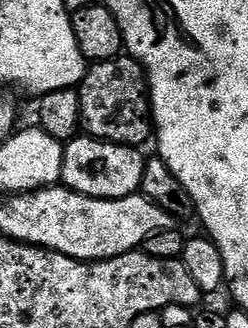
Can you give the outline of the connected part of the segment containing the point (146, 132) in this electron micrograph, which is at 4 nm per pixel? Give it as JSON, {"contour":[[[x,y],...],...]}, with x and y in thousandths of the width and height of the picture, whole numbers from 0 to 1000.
{"contour":[[[472,174],[444,186],[411,186],[407,192],[367,195],[339,220],[339,244],[315,268],[323,280],[323,369],[335,396],[351,402],[375,424],[407,424],[415,436],[472,436],[476,442],[508,442],[512,448],[577,451],[577,436],[617,421],[621,378],[613,369],[613,308],[597,299],[597,241],[581,232],[581,210],[565,189],[528,174]]]}

